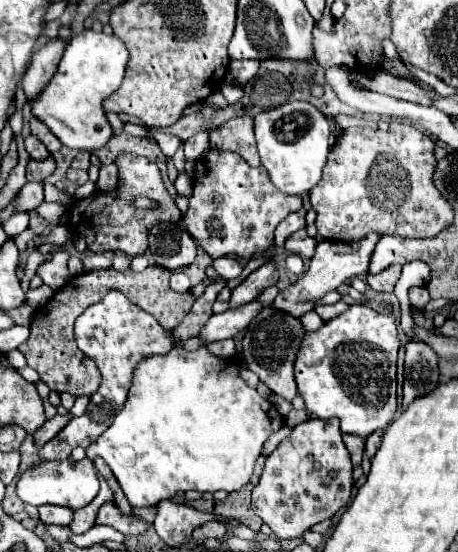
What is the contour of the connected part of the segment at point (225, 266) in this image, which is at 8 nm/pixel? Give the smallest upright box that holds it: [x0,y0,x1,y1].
[213,257,243,279]

